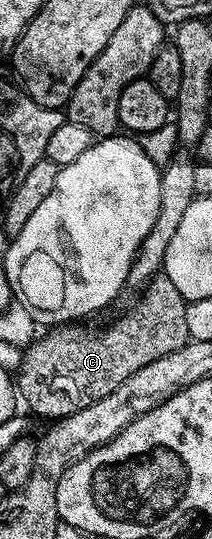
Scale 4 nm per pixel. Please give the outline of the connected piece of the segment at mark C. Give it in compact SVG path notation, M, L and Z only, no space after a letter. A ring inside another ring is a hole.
M160 273L146 287L142 288L139 300L124 313L120 319L112 321L108 327L83 327L82 322L64 323L62 325L52 326L50 329L38 336L28 344L22 352L22 359L17 370L17 395L20 400L27 402L27 407L35 415L40 415L46 421L54 421L63 419L69 413L77 413L77 409L85 409L85 405L93 405L93 401L101 401L101 397L109 397L109 393L113 393L113 389L117 389L117 385L122 385L128 377L133 377L133 373L137 373L137 369L143 368L145 365L150 365L152 361L157 361L157 357L165 357L165 353L173 353L173 349L181 349L189 342L187 334L189 329L185 325L185 313L187 312L188 302L181 297L181 293L177 293L177 285L173 285L173 281L169 281L169 277L165 273Z

